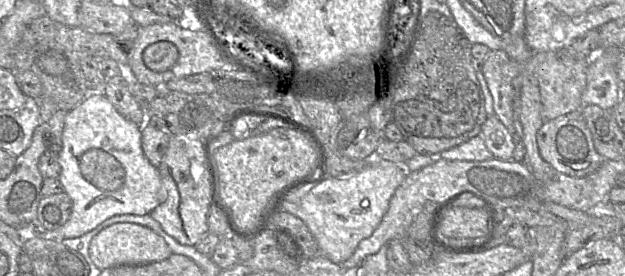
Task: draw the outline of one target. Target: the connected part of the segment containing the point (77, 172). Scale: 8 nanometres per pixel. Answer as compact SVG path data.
M90 93L82 102L67 111L63 130L63 147L58 154L61 173L59 181L73 202L69 220L55 231L36 231L31 235L62 240L80 237L105 220L123 214L147 215L164 202L164 186L158 171L145 156L141 146L141 128L122 116L104 93Z

